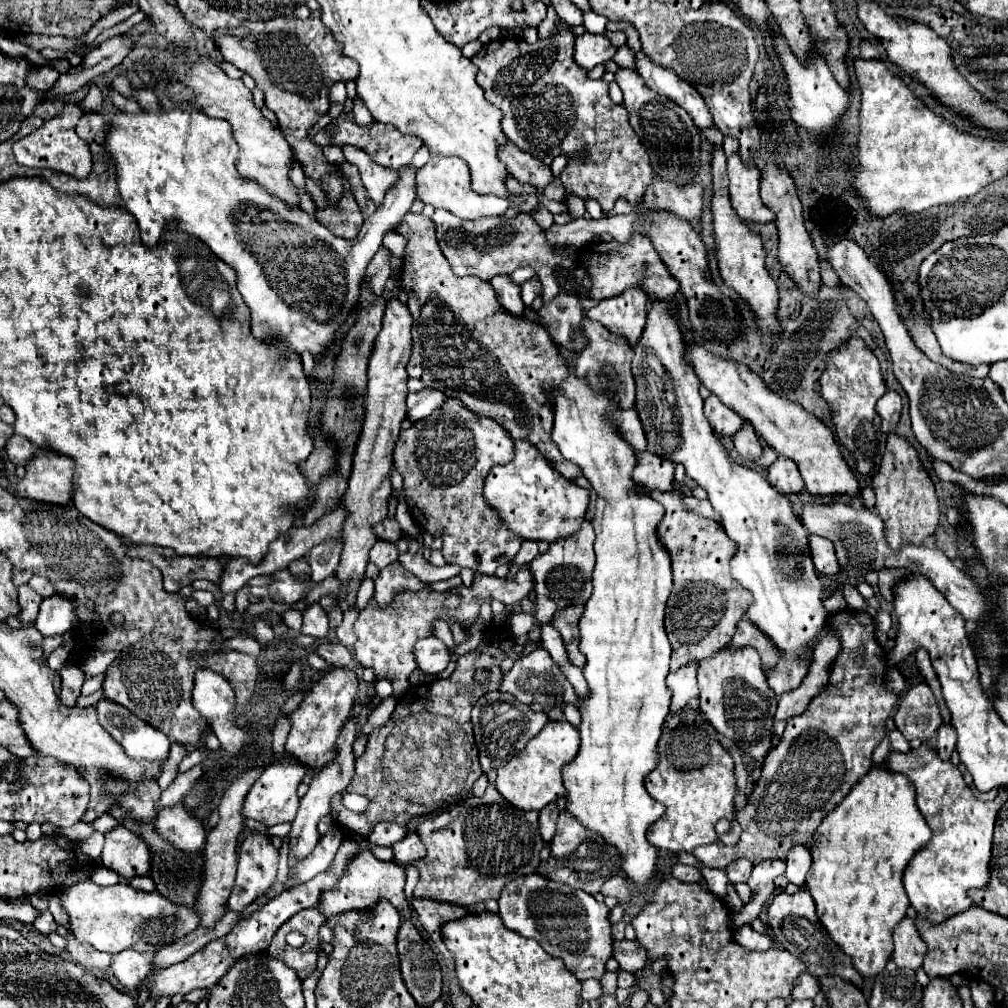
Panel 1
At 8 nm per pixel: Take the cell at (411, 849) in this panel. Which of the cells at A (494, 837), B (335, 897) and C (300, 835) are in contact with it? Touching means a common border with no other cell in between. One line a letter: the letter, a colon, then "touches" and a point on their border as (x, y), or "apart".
A: touches (423, 843)
B: touches (398, 863)
C: apart

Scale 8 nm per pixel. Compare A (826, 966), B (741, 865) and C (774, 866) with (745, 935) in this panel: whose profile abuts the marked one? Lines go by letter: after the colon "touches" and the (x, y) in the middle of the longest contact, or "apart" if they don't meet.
A: touches (770, 937)
B: apart
C: touches (741, 925)

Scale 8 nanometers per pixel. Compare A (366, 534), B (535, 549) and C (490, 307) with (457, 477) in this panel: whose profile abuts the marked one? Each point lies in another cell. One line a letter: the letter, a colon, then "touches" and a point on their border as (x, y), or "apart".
A: touches (395, 445)
B: touches (519, 550)
C: touches (481, 414)

